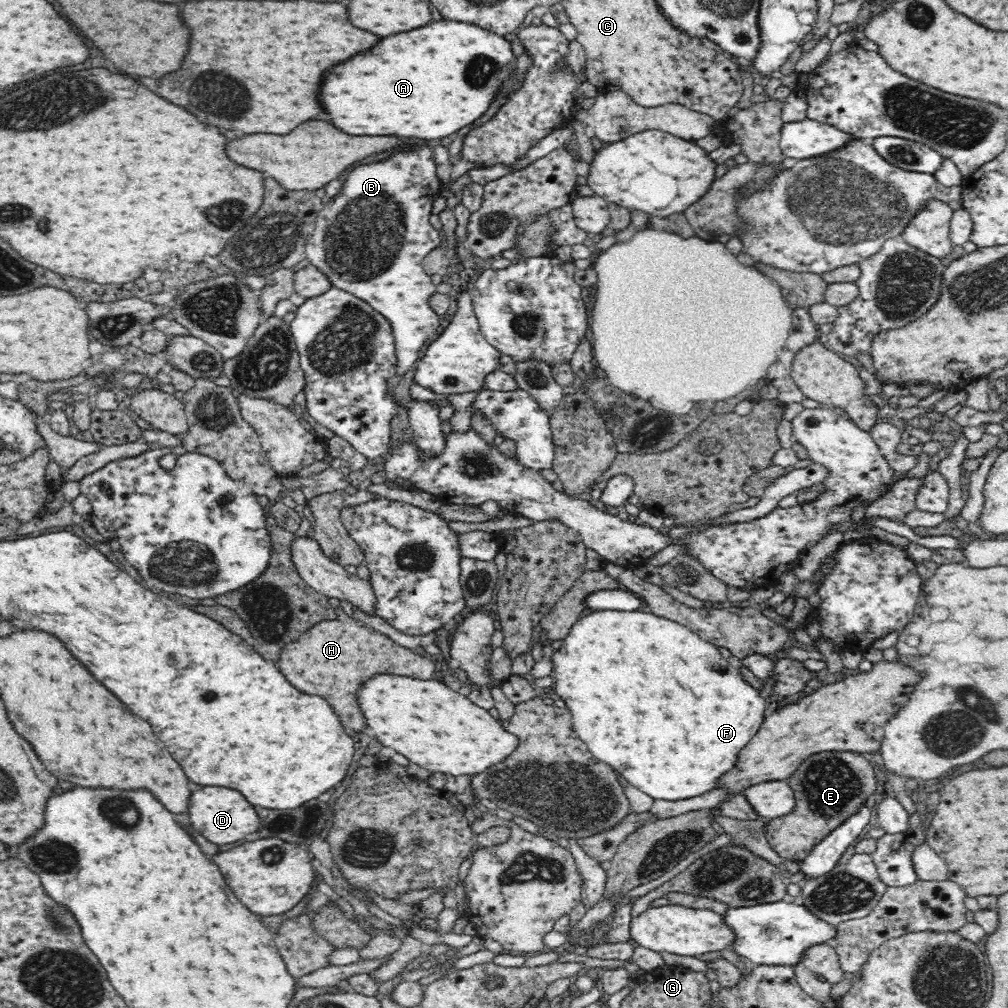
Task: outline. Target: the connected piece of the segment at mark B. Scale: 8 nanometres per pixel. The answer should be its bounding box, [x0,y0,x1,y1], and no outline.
[303,144,443,376]

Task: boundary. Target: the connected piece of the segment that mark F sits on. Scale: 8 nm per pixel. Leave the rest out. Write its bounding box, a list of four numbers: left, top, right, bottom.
[552,610,766,800]

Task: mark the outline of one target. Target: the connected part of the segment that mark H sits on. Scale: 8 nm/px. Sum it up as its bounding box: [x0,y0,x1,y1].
[276,617,438,732]

